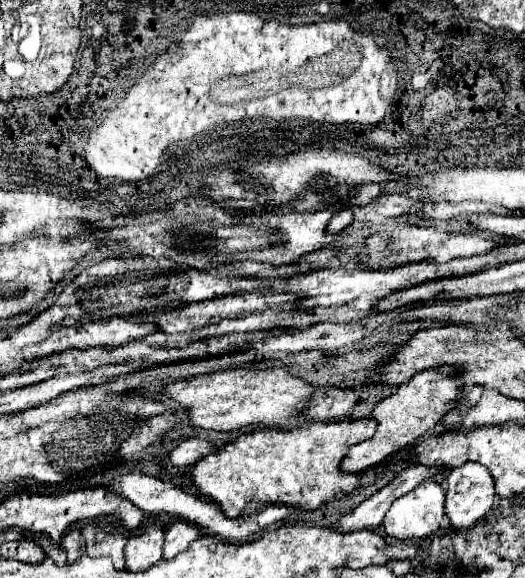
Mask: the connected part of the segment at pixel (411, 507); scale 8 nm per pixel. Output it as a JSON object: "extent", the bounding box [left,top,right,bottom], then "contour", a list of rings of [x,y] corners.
{"extent":[384,481,444,539],"contour":[[[422,481],[416,489],[412,489],[410,493],[398,497],[390,511],[384,517],[384,531],[390,537],[398,537],[398,539],[422,539],[432,535],[434,531],[440,529],[440,523],[444,519],[444,491],[442,485],[434,483],[434,481]]]}

